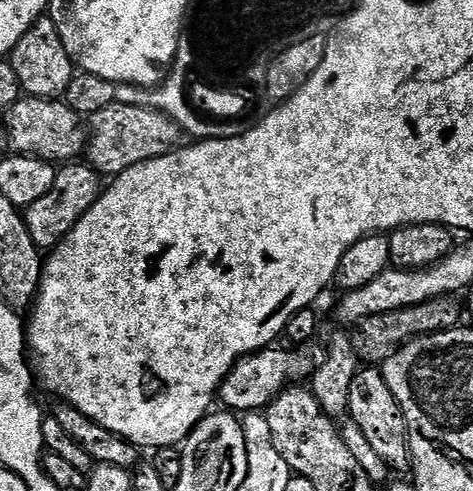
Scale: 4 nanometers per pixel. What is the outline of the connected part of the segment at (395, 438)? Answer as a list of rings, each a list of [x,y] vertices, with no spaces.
[[[359,369],[352,381],[350,394],[349,418],[354,418],[353,426],[364,433],[365,440],[372,445],[373,452],[390,468],[391,472],[409,472],[412,467],[410,458],[410,439],[406,435],[406,418],[392,397],[392,389],[388,389],[388,381],[384,381],[381,370]]]

